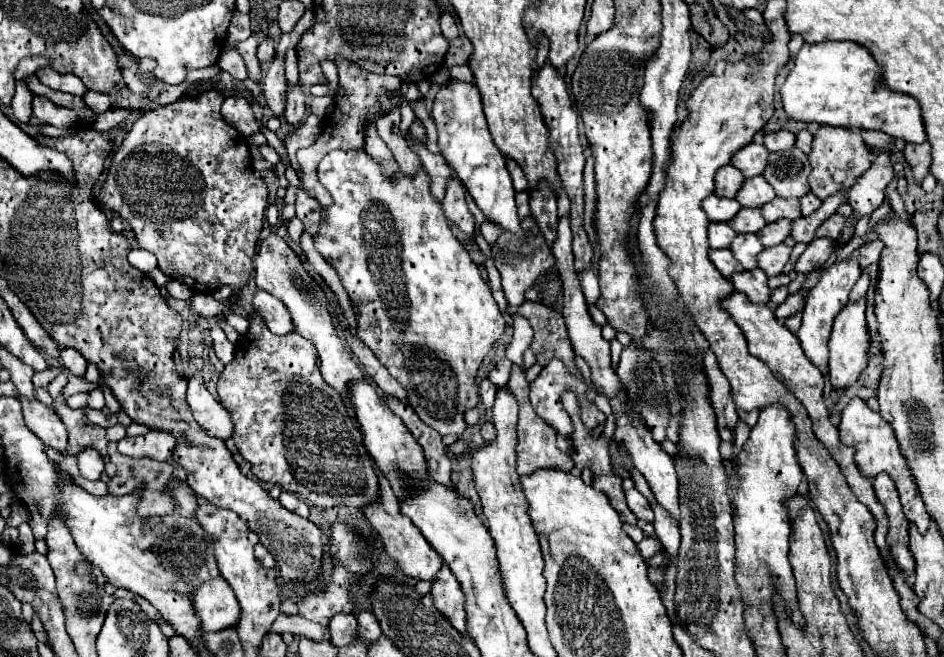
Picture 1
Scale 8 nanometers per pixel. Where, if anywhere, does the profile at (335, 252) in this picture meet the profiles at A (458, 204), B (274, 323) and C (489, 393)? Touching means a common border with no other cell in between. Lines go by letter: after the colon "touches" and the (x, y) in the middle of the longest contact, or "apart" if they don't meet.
A: touches (443, 212)
B: apart
C: touches (478, 392)

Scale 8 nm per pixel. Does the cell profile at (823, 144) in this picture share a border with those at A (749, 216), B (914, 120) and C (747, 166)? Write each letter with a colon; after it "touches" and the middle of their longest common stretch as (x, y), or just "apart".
A: apart
B: touches (836, 127)
C: apart

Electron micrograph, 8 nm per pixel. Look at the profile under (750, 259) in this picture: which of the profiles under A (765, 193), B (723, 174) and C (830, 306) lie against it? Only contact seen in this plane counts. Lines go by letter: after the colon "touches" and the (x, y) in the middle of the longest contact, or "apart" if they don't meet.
A: apart
B: apart
C: apart

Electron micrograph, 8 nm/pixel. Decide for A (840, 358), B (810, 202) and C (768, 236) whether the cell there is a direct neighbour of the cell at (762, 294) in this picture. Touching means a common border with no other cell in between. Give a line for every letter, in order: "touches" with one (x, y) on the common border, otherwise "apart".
A: apart
B: apart
C: apart

